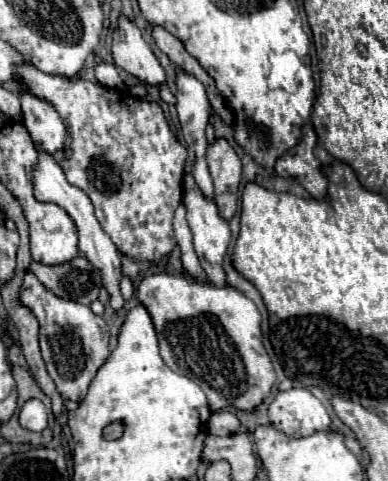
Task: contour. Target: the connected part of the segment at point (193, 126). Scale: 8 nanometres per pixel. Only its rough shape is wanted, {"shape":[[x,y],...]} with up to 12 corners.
{"shape":[[177,70],[177,114],[195,152],[191,174],[213,196],[205,150],[211,116],[205,86]]}

